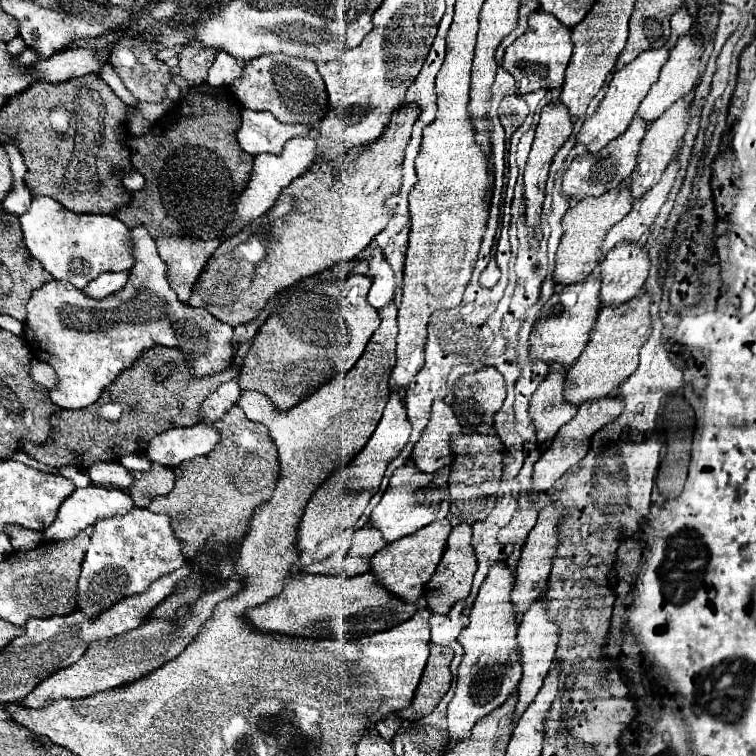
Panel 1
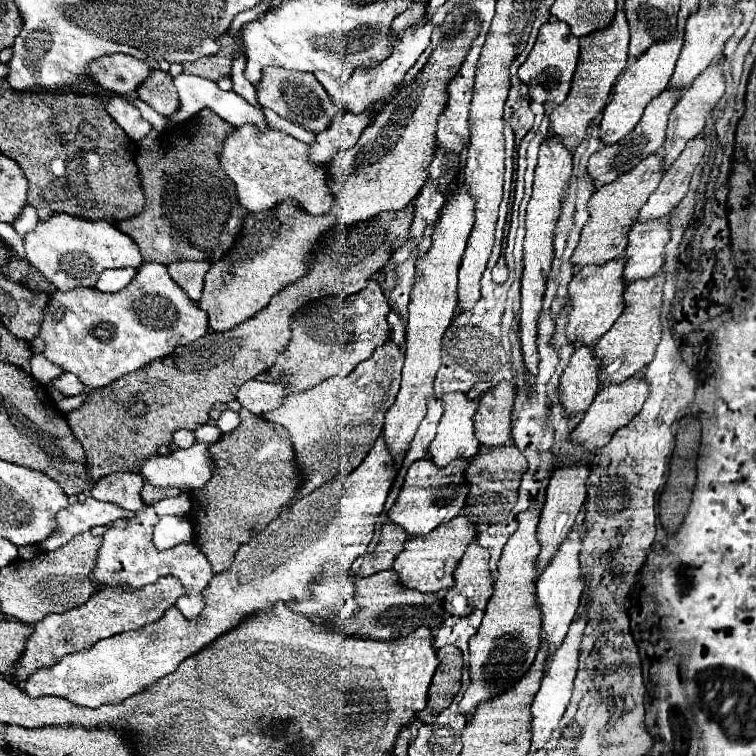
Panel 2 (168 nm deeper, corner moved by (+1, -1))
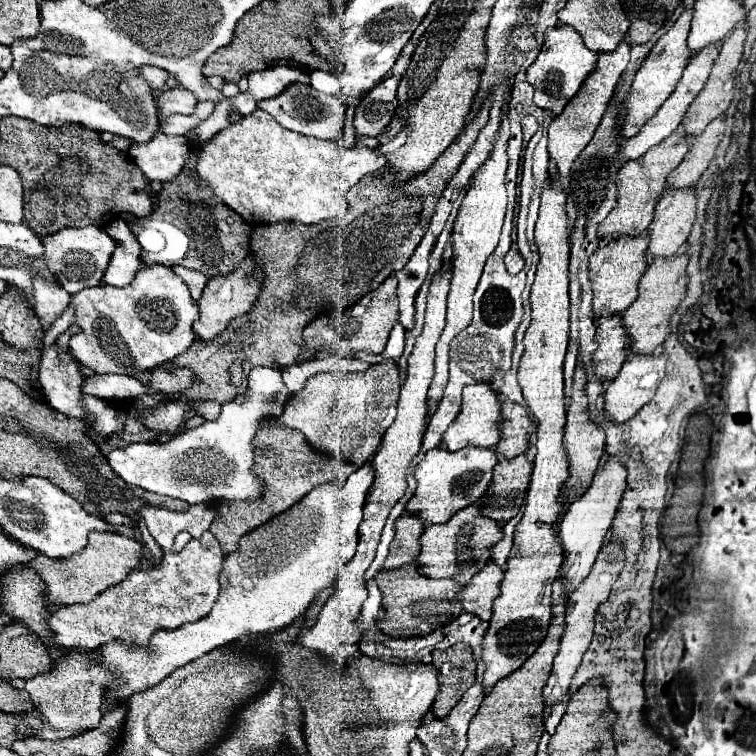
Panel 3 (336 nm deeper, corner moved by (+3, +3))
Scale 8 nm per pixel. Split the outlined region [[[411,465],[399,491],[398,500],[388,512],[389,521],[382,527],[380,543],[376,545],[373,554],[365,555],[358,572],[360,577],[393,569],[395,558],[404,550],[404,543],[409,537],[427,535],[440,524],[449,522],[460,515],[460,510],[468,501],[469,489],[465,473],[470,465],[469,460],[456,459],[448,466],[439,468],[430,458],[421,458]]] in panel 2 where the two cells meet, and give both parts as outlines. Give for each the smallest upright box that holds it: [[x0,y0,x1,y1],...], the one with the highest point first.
[[388,458,469,537],[358,521,409,576]]

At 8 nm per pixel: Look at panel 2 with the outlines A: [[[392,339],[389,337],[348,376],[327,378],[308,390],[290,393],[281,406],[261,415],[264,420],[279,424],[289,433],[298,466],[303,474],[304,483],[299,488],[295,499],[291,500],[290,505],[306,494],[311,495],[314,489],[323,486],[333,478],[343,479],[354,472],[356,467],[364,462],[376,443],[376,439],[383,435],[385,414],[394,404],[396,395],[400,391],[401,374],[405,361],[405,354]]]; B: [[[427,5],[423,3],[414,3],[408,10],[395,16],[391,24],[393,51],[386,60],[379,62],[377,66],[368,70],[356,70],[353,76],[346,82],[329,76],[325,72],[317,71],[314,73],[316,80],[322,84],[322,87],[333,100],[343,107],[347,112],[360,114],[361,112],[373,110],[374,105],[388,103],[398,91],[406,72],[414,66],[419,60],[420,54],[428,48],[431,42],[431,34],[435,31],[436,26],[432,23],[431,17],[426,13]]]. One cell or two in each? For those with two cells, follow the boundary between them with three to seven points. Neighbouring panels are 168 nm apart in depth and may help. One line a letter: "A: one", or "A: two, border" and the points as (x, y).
A: one
B: one

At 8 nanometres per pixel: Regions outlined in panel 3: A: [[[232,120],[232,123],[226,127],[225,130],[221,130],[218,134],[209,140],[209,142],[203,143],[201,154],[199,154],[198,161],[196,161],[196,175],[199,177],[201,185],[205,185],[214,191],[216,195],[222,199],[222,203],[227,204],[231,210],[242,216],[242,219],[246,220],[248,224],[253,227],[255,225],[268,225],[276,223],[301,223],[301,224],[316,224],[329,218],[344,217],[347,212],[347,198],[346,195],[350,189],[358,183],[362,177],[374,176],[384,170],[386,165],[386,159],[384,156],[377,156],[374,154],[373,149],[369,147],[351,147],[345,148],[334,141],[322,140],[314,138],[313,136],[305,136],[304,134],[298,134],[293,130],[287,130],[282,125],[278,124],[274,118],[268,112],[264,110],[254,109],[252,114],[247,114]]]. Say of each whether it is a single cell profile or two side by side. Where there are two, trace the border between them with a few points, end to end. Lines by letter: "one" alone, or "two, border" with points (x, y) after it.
A: one

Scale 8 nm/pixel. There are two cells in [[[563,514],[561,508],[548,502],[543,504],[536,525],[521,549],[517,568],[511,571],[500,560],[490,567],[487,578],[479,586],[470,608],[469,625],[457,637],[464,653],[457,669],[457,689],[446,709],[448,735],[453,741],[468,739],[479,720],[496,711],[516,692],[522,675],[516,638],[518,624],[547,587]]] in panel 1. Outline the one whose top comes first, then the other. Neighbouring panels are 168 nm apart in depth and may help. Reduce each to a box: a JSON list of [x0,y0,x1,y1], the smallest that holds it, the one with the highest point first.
[[510,503,564,623],[446,560,522,741]]

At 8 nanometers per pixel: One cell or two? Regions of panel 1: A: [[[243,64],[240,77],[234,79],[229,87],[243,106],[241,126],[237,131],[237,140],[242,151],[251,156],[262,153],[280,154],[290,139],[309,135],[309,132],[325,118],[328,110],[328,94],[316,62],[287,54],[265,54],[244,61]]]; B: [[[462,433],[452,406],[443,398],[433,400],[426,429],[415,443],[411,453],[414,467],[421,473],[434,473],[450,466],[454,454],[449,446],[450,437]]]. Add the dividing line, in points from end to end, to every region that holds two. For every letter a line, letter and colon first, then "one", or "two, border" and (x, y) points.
A: two, border (243, 107), (255, 111), (271, 112), (288, 124), (305, 123), (316, 126)
B: one

